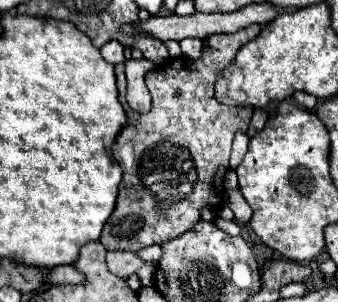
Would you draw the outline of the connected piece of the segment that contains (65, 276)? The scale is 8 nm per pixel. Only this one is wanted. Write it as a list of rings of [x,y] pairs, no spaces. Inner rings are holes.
[[[58,266],[46,278],[48,278],[46,286],[52,286],[52,284],[82,284],[84,282],[82,272],[76,270],[74,266]]]

